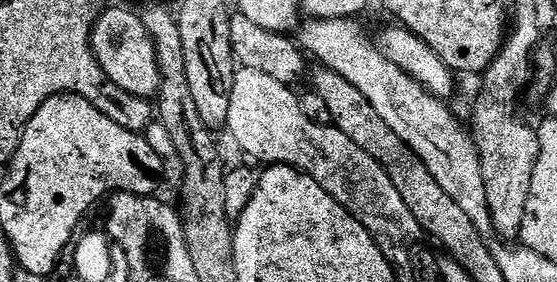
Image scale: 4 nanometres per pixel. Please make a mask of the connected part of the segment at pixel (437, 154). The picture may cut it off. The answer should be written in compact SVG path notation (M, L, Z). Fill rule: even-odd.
M345 17L329 19L307 19L303 25L302 48L316 57L318 64L325 69L337 71L341 79L349 79L369 103L373 103L373 111L393 127L397 135L419 157L421 163L429 169L429 175L441 185L445 195L469 215L469 223L473 223L480 236L491 239L495 233L495 225L487 214L489 210L487 192L483 189L483 172L479 163L479 152L475 150L474 140L463 125L446 109L440 98L423 88L401 67L397 67L378 47L363 34L363 29L355 19Z

